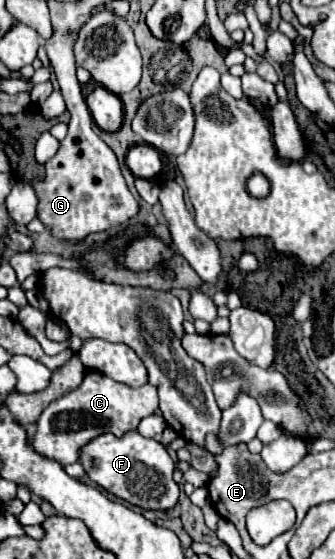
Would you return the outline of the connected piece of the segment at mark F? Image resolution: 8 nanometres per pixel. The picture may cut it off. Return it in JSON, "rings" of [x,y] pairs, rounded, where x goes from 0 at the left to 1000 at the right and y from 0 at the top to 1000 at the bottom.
{"rings":[[[379,773],[367,784],[301,776],[242,805],[242,830],[260,852],[319,880],[421,905],[427,912],[499,912],[528,902],[528,866],[516,859],[516,823],[481,791]]]}

